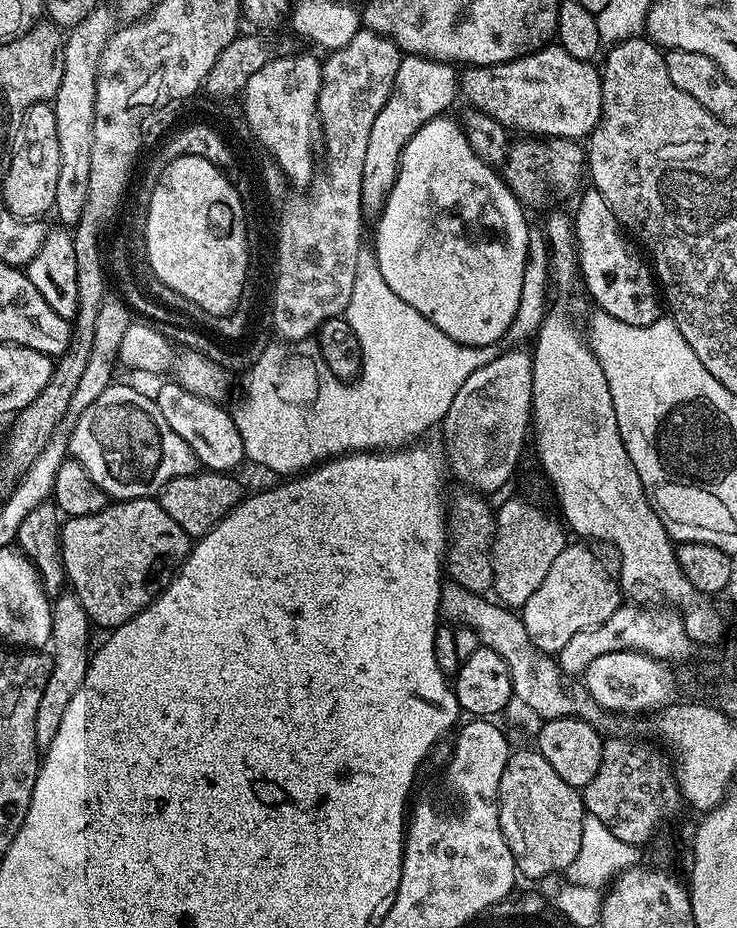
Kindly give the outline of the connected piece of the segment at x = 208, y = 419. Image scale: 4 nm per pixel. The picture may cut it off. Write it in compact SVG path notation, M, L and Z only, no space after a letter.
M179 382L164 384L157 392L154 399L158 410L166 417L166 422L190 450L194 450L197 461L205 469L213 472L231 473L240 463L245 463L246 457L242 446L242 434L238 434L238 426L234 426L231 411L223 403L207 400L198 394L190 394Z

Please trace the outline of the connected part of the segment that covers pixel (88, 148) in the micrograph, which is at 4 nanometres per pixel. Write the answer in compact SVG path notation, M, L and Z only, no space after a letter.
M98 6L82 22L78 22L67 33L64 41L64 65L62 66L62 86L52 104L54 122L58 122L58 187L54 189L54 216L64 226L80 223L80 215L90 194L90 154L94 150L94 98L96 79L102 62L102 52L106 50L113 33L118 27L117 13L104 6Z

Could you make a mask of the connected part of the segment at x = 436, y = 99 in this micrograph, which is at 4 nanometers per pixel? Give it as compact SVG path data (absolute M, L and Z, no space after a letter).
M405 55L398 66L398 74L394 74L394 86L390 90L390 98L386 98L386 106L378 110L378 118L374 118L374 127L370 129L370 139L366 145L366 163L362 165L362 206L364 215L368 218L379 217L385 201L388 200L390 190L396 181L400 169L400 155L406 150L406 142L426 126L426 122L437 120L445 115L448 107L455 102L460 92L460 76L453 65L443 60L432 60L429 56Z

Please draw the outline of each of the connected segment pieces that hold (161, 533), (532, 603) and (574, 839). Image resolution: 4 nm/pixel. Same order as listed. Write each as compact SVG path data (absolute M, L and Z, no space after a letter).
M159 499L122 500L109 503L98 514L69 516L60 526L60 561L71 591L80 599L89 621L103 630L111 630L130 622L147 608L171 582L190 551L190 537L166 510Z
M569 543L562 550L562 554L558 554L558 558L554 558L554 563L550 566L550 574L546 574L546 578L542 578L542 586L538 586L538 590L534 590L534 594L530 594L530 598L524 603L522 619L526 626L526 634L530 636L530 642L539 652L559 654L562 646L566 646L566 642L570 642L570 638L574 638L574 634L578 634L578 630L586 630L606 622L606 618L610 618L610 614L614 614L614 610L622 607L619 583L613 577L611 580L604 573L599 558L588 549L591 547L587 543L576 543L580 544Z
M535 750L529 752L513 751L506 762L506 770L502 770L500 798L500 829L516 859L516 871L521 877L529 876L532 880L540 880L543 876L552 876L555 872L563 873L574 862L578 854L578 846L582 846L582 822L586 815L583 795L574 786L562 782L562 778Z

